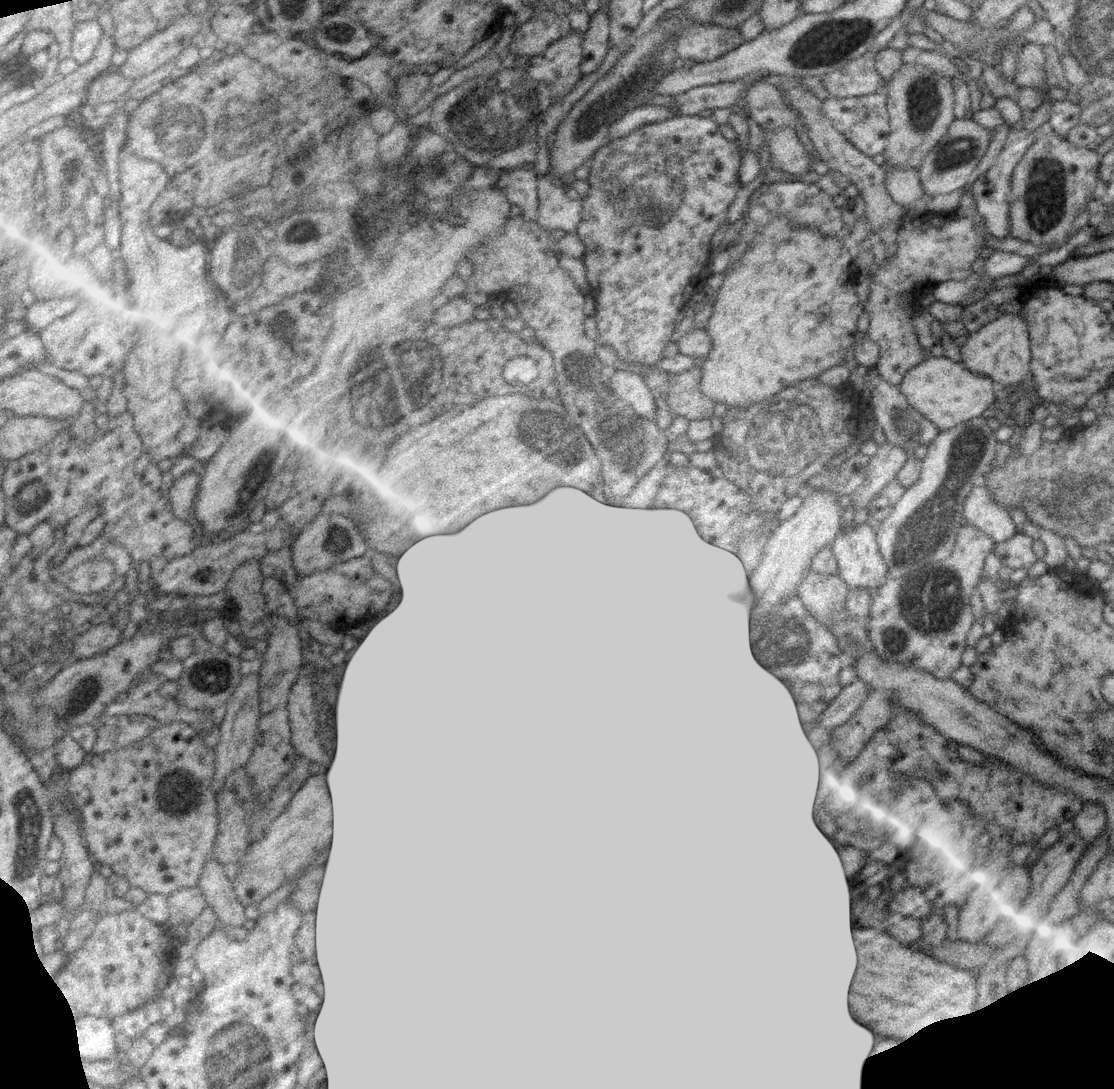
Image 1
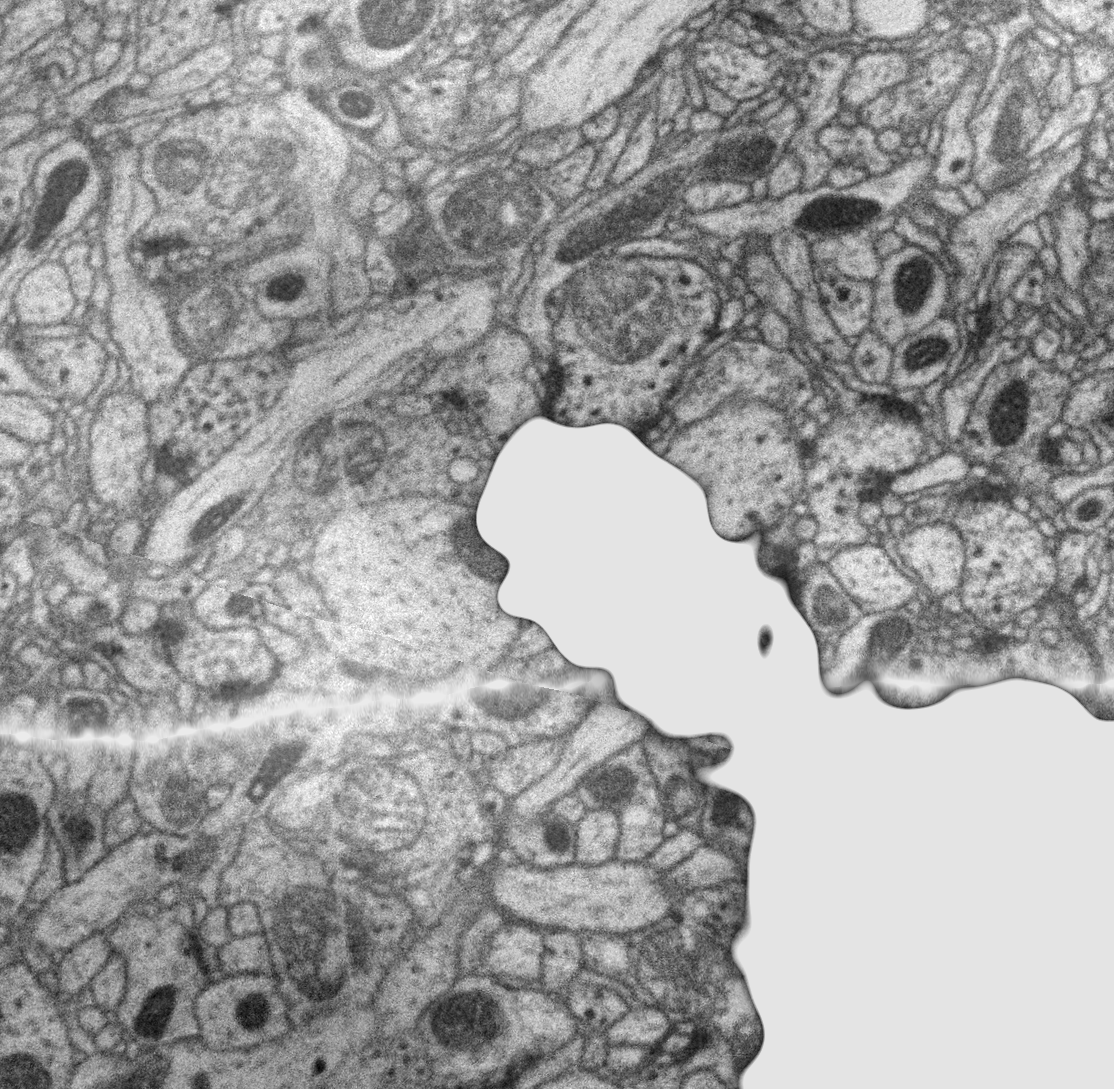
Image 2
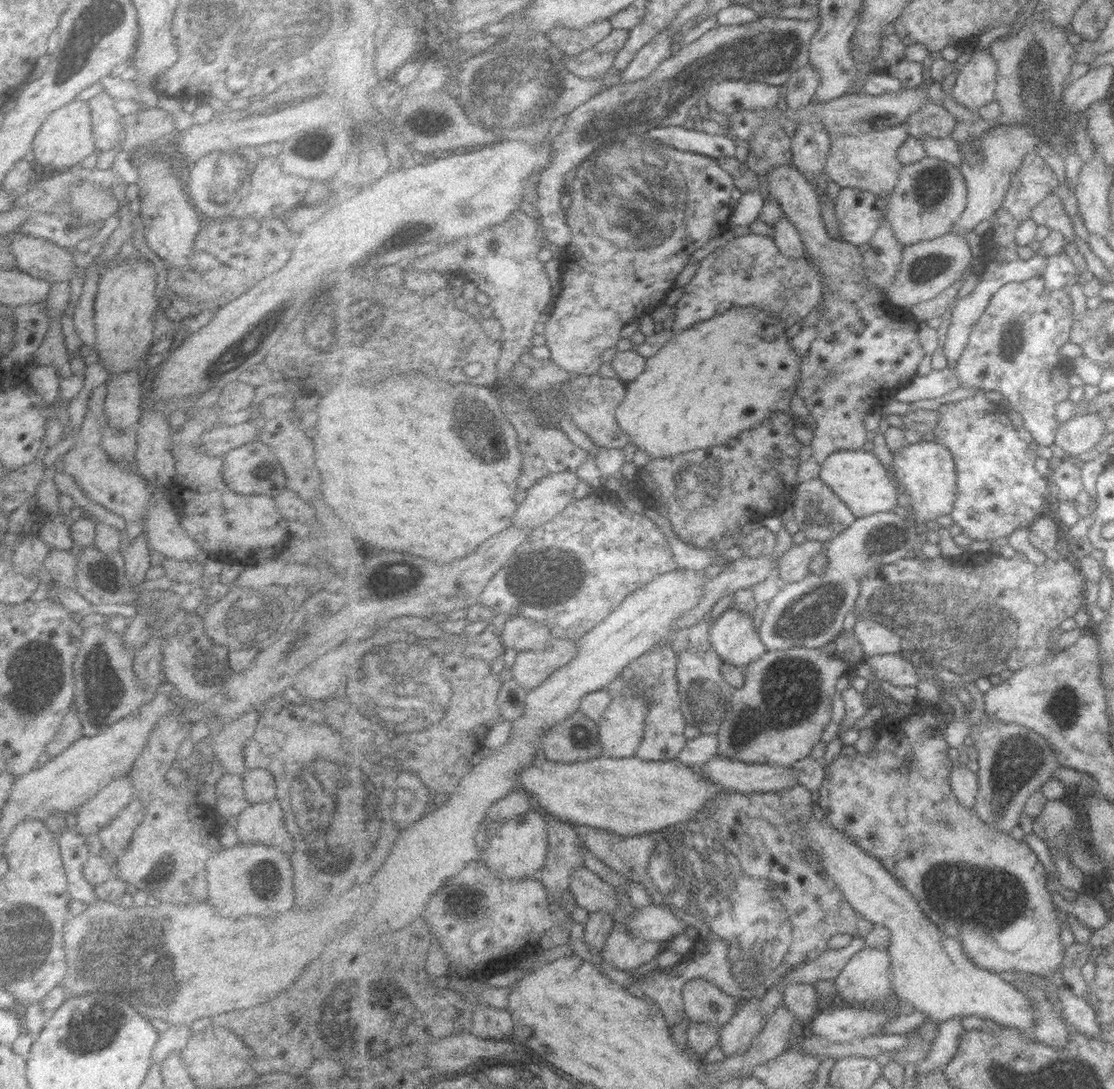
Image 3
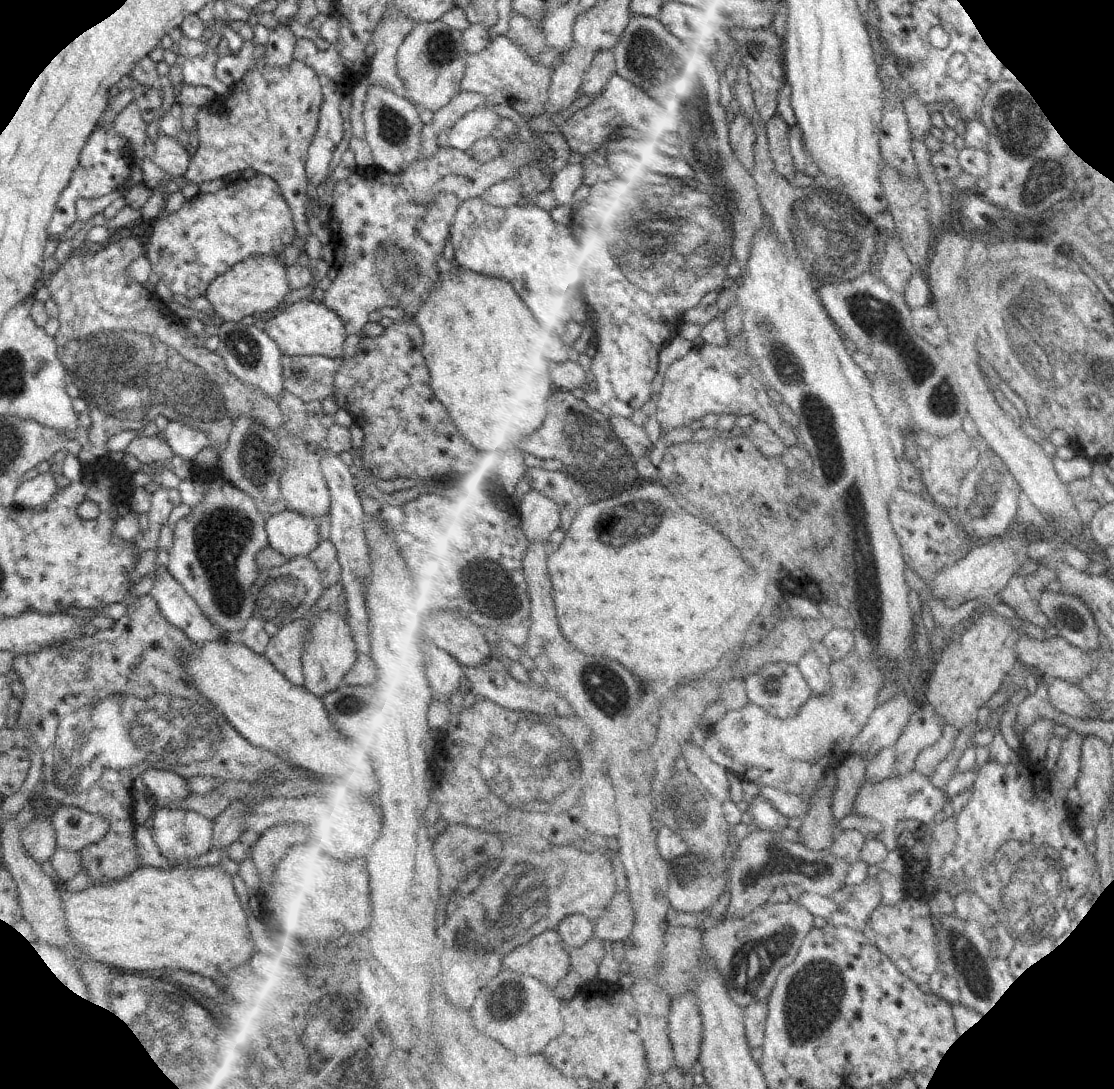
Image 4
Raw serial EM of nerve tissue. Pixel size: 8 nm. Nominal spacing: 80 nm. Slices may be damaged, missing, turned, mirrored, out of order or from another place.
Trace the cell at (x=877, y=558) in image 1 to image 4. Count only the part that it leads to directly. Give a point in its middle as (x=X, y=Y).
(x=295, y=534)

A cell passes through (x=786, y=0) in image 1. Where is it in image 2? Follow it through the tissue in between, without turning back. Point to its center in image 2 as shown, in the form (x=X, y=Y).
(x=785, y=177)

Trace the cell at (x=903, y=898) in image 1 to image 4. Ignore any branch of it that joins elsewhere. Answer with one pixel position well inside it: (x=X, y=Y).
(x=76, y=829)

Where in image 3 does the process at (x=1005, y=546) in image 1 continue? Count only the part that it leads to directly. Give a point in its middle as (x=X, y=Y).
(x=893, y=668)

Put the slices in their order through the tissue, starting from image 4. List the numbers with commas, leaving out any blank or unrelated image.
4, 3, 2, 1

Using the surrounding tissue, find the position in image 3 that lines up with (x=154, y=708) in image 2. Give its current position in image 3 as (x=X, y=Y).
(x=166, y=567)

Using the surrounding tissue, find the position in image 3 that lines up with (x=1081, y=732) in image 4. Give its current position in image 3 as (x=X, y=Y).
(x=0, y=307)

